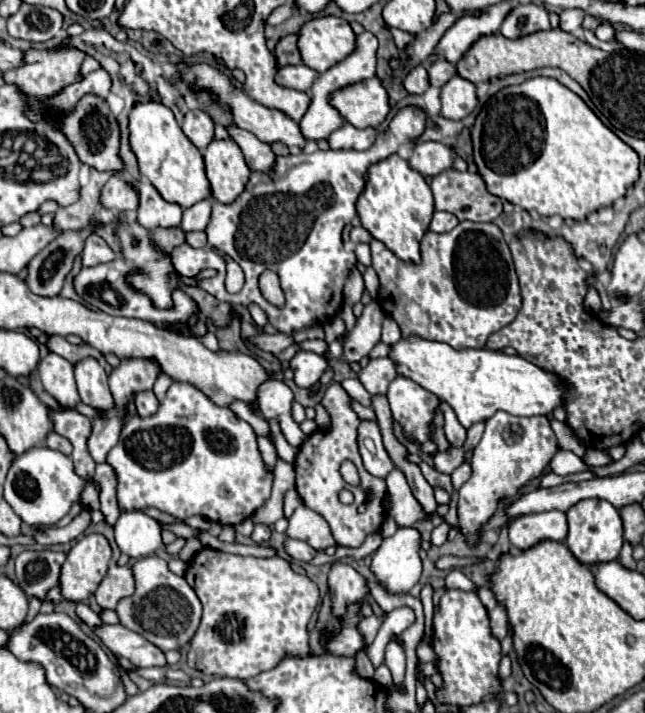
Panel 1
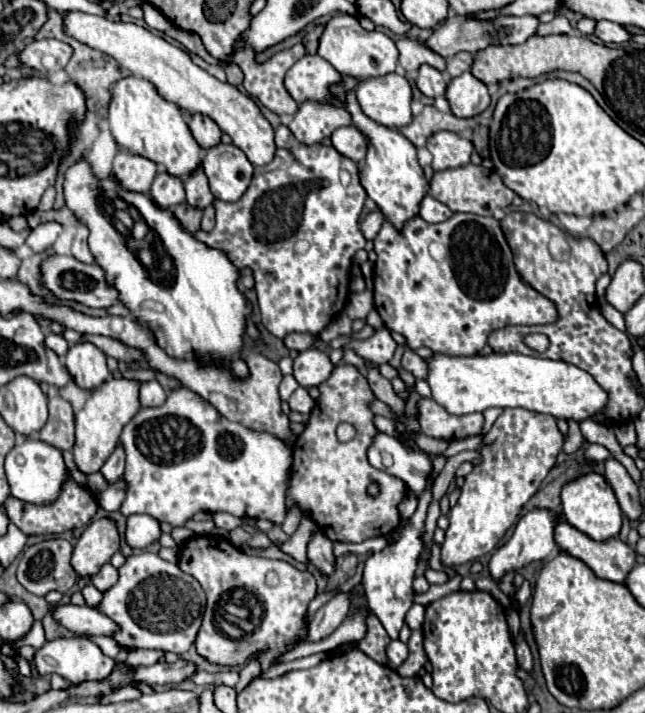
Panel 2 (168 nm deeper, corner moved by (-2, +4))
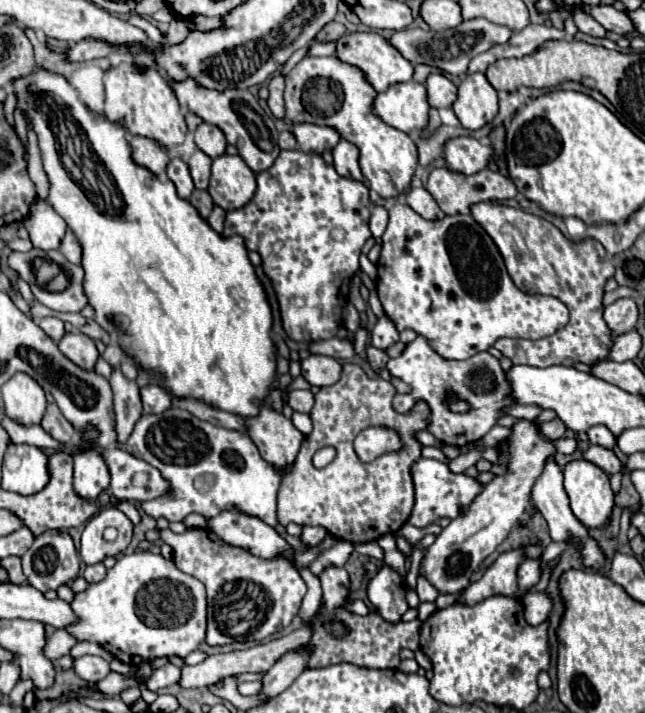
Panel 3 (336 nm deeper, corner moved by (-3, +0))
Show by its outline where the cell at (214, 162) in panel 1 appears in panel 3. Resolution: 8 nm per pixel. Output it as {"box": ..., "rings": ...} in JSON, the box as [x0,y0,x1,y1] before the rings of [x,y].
{"box":[208,154,256,210],"rings":[[[222,154],[212,160],[208,192],[214,204],[224,210],[242,208],[256,192],[254,172],[240,156]]]}

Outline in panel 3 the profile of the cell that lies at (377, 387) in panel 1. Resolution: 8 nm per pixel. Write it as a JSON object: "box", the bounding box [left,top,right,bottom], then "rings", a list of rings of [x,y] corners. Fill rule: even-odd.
{"box":[386,336,514,446],"rings":[[[418,336],[414,342],[410,342],[404,348],[404,352],[398,358],[392,358],[386,368],[392,376],[396,376],[412,386],[412,394],[410,394],[412,404],[428,402],[430,416],[428,416],[426,430],[432,432],[442,444],[468,446],[468,444],[480,440],[482,436],[486,436],[490,432],[490,428],[496,424],[498,416],[502,416],[502,408],[514,404],[508,398],[510,386],[506,382],[504,370],[500,368],[498,360],[488,352],[480,352],[468,360],[462,360],[462,362],[446,360],[446,358],[438,356],[422,336]],[[446,390],[454,390],[460,398],[470,400],[476,408],[468,414],[452,414],[444,406],[444,392]]]}

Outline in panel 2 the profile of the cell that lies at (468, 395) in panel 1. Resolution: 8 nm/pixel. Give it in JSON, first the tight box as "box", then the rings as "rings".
{"box":[427,354,609,422],"rings":[[[435,354],[427,360],[433,400],[449,414],[463,416],[483,412],[487,408],[527,408],[555,418],[583,422],[607,408],[609,394],[595,382],[595,378],[563,360],[545,360],[523,354],[489,354],[489,356],[443,356]]]}

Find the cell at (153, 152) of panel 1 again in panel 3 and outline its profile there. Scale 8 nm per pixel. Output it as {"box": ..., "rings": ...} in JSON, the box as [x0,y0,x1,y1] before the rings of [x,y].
{"box":[104,62,188,152],"rings":[[[122,62],[104,74],[104,88],[106,88],[106,118],[110,122],[122,124],[128,134],[160,142],[160,146],[164,146],[164,150],[168,152],[172,152],[172,148],[184,142],[188,132],[184,114],[168,82],[158,70],[146,70],[140,74],[132,68],[132,64]]]}

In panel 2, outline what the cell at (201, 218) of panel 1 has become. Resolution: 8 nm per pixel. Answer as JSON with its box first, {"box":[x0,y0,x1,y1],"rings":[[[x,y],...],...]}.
{"box":[183,166,213,208],"rings":[[[197,166],[193,174],[183,176],[183,184],[185,184],[185,192],[187,192],[187,202],[191,206],[207,208],[213,202],[213,194],[209,190],[203,166]]]}

